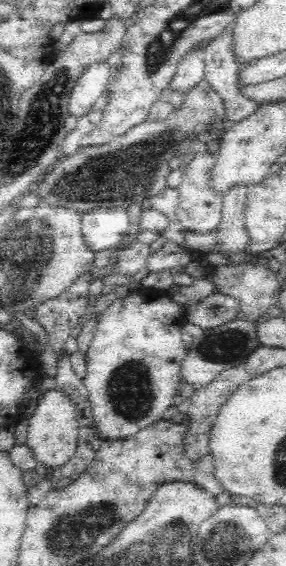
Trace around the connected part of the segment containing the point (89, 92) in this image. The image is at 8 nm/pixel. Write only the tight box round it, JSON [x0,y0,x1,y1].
[69,65,111,119]

